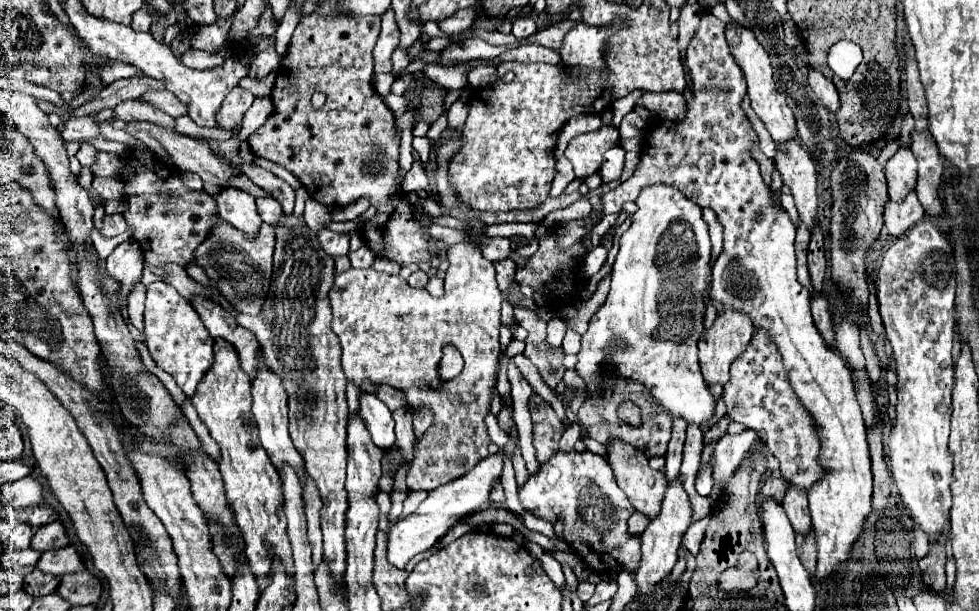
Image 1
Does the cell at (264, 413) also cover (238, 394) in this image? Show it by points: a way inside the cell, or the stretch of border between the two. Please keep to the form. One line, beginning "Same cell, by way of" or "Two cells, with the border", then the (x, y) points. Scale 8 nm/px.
Two cells, with the border (252, 378), (250, 388), (252, 412), (258, 427), (259, 439), (265, 451), (267, 451), (267, 455), (271, 458), (273, 465), (278, 469)

